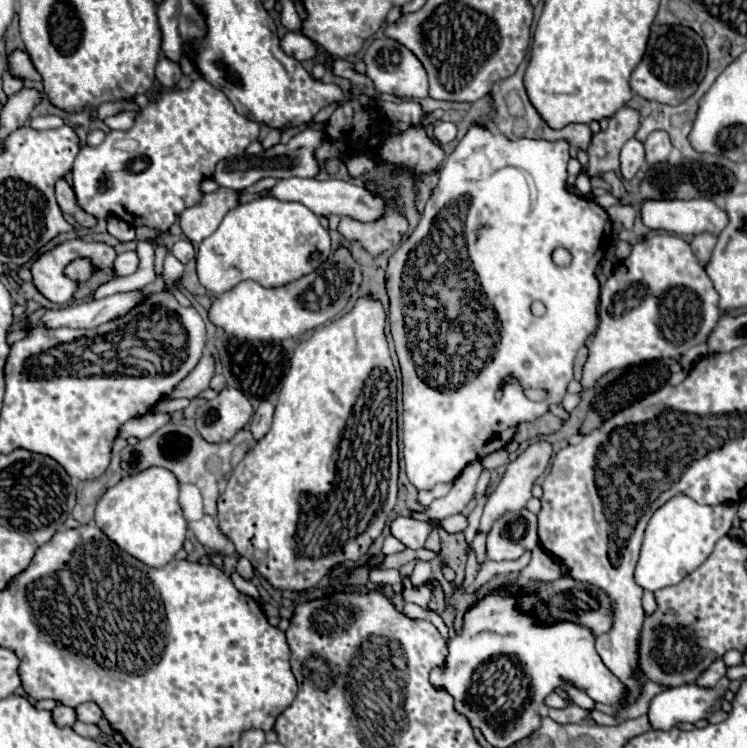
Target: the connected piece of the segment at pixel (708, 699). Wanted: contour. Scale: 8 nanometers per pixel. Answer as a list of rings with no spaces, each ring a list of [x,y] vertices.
[[[721,678],[715,688],[679,686],[657,694],[649,702],[649,724],[653,730],[671,730],[681,722],[697,722],[709,712],[719,710],[721,694],[727,690],[729,678]]]

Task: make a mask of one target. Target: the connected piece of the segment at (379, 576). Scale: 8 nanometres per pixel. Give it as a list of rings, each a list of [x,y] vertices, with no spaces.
[[[373,568],[369,570],[369,582],[377,584],[377,586],[395,586],[395,584],[401,584],[401,574],[393,568],[389,570],[379,570],[379,568]]]

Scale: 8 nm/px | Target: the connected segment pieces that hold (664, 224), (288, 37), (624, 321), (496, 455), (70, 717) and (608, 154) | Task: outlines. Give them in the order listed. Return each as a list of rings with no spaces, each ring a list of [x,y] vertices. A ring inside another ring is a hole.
[[[707,198],[695,200],[643,200],[641,220],[651,230],[675,234],[719,234],[727,224],[727,212]]]
[[[287,32],[281,38],[281,48],[287,56],[303,62],[303,60],[315,60],[319,50],[315,46],[315,42],[307,36],[303,36],[301,32]]]
[[[655,234],[637,242],[631,254],[615,268],[615,272],[601,286],[599,296],[599,328],[595,330],[589,346],[589,356],[583,366],[581,386],[583,392],[591,390],[595,382],[615,368],[627,368],[631,364],[673,358],[679,360],[689,348],[703,344],[719,320],[719,294],[715,292],[705,268],[699,264],[691,246],[671,234]]]
[[[495,450],[495,452],[487,454],[487,456],[481,460],[481,464],[483,464],[485,468],[489,468],[489,470],[495,470],[495,468],[507,464],[507,462],[509,462],[509,454],[507,454],[507,450]]]
[[[57,704],[51,714],[53,714],[55,724],[59,724],[59,728],[63,728],[63,726],[73,726],[75,720],[77,720],[75,710],[69,708],[69,706],[63,706],[63,704]]]
[[[629,106],[621,108],[611,120],[605,132],[599,132],[593,136],[591,146],[587,150],[589,164],[587,174],[589,176],[601,176],[605,172],[617,172],[619,170],[619,150],[621,146],[635,136],[641,124],[641,114]]]

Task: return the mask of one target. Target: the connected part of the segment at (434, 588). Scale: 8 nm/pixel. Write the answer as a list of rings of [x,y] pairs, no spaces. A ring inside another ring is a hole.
[[[431,580],[429,584],[429,590],[431,590],[431,594],[433,596],[433,600],[437,602],[437,612],[440,614],[446,610],[445,605],[445,592],[443,592],[443,588],[441,588],[441,584],[439,584],[439,580]]]

